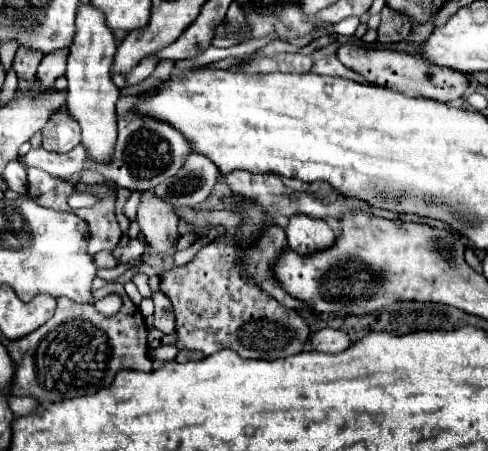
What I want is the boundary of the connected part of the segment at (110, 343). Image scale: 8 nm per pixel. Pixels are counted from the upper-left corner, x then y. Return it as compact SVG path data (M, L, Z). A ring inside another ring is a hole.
M118 281L106 283L102 289L94 291L94 299L102 299L108 293L118 293L124 299L122 309L114 317L102 317L92 303L76 303L68 297L58 297L56 313L42 329L8 345L16 367L10 389L12 395L28 395L40 403L58 403L110 387L120 369L152 371L146 339L148 327L140 309L130 301L124 285Z

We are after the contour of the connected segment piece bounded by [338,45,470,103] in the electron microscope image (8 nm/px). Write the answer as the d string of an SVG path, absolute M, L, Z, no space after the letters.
M342 45L338 49L338 59L352 71L360 73L366 81L376 83L386 89L400 91L404 95L420 95L428 99L436 99L442 103L460 99L470 81L466 73L458 73L452 69L434 69L434 65L422 63L422 57L404 53L404 51L392 51L392 49L364 49L360 45Z

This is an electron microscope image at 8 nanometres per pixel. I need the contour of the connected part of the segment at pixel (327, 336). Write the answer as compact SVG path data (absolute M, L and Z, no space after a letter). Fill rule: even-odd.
M326 327L326 329L320 329L310 335L310 345L314 351L334 355L334 353L340 353L350 347L350 337L344 331Z

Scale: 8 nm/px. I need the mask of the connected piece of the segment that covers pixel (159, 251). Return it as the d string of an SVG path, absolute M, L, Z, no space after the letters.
M150 191L142 193L136 221L146 237L146 243L160 257L166 257L174 251L174 241L178 237L178 217L170 209L172 207L166 205L166 201L150 195Z

